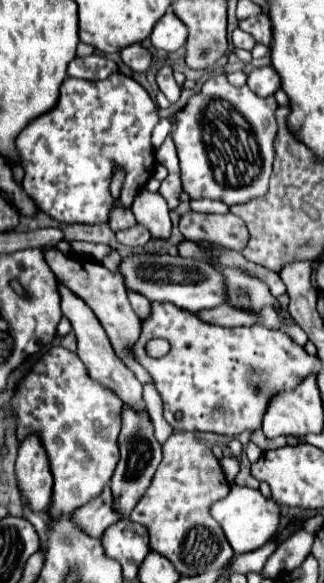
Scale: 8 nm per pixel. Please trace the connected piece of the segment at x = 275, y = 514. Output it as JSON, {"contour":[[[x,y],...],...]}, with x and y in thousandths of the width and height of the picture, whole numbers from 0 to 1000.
{"contour":[[[719,828],[707,849],[651,870],[651,883],[688,904],[688,911],[719,938],[722,952],[735,954],[818,935],[855,914],[861,894],[867,894],[867,870],[843,859],[843,852],[812,852],[812,846],[799,839],[775,839],[775,835]]]}

